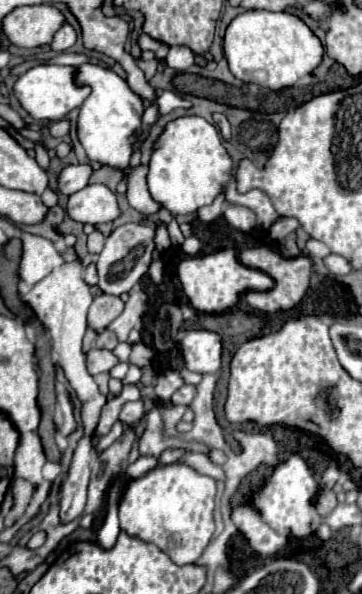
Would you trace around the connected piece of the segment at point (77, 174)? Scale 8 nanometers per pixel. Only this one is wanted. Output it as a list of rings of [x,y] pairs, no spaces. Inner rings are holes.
[[[68,165],[60,175],[58,175],[58,185],[60,191],[66,195],[72,195],[88,185],[88,179],[92,177],[92,167],[90,165]]]

